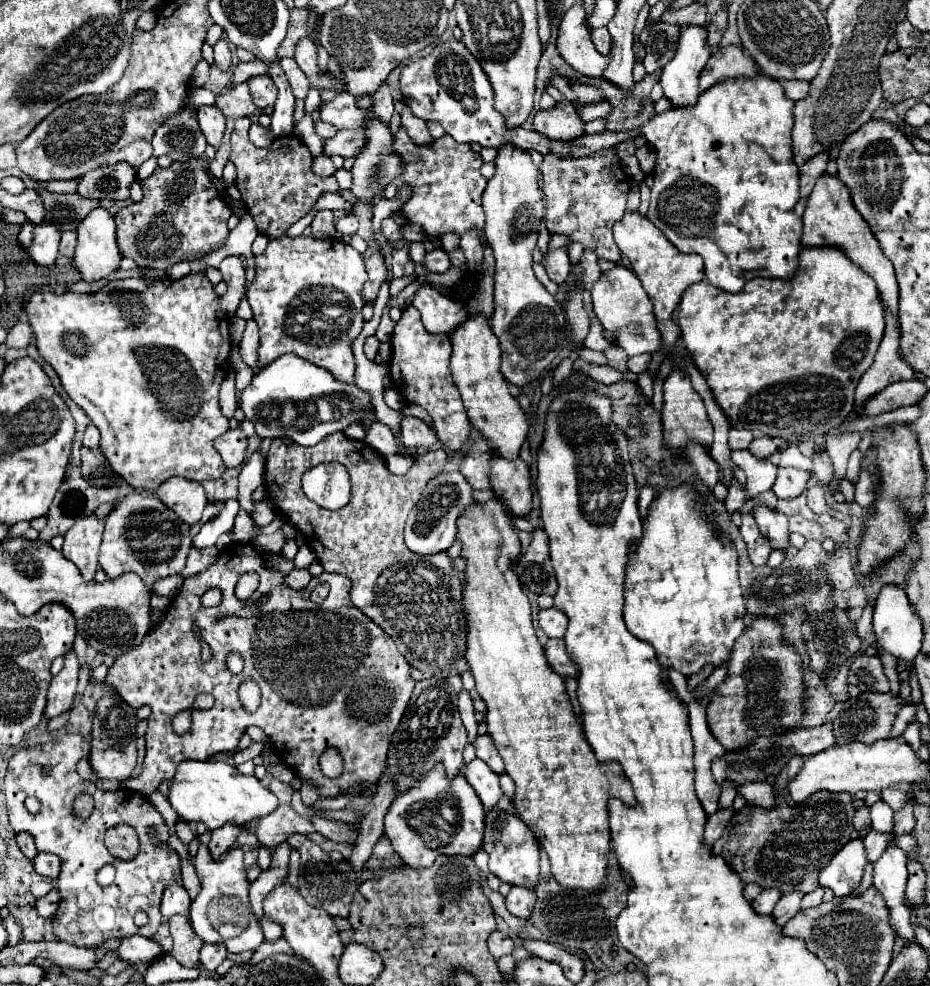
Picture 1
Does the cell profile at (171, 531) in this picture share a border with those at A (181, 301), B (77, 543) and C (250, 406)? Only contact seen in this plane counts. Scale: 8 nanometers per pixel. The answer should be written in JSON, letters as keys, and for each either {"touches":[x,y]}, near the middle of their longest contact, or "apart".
{"A":{"touches":[145,490]},"B":{"touches":[100,543]},"C":"apart"}

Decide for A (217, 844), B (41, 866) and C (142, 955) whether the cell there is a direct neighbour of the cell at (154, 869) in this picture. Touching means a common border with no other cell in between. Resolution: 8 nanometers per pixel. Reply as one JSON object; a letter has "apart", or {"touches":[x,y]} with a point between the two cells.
{"A":"apart","B":{"touches":[58,858]},"C":{"touches":[135,933]}}

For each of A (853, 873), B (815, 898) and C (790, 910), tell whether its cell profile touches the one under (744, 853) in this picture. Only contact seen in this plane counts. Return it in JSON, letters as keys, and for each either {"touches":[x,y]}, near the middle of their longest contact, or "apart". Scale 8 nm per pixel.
{"A":{"touches":[829,863]},"B":{"touches":[811,891]},"C":{"touches":[794,891]}}

